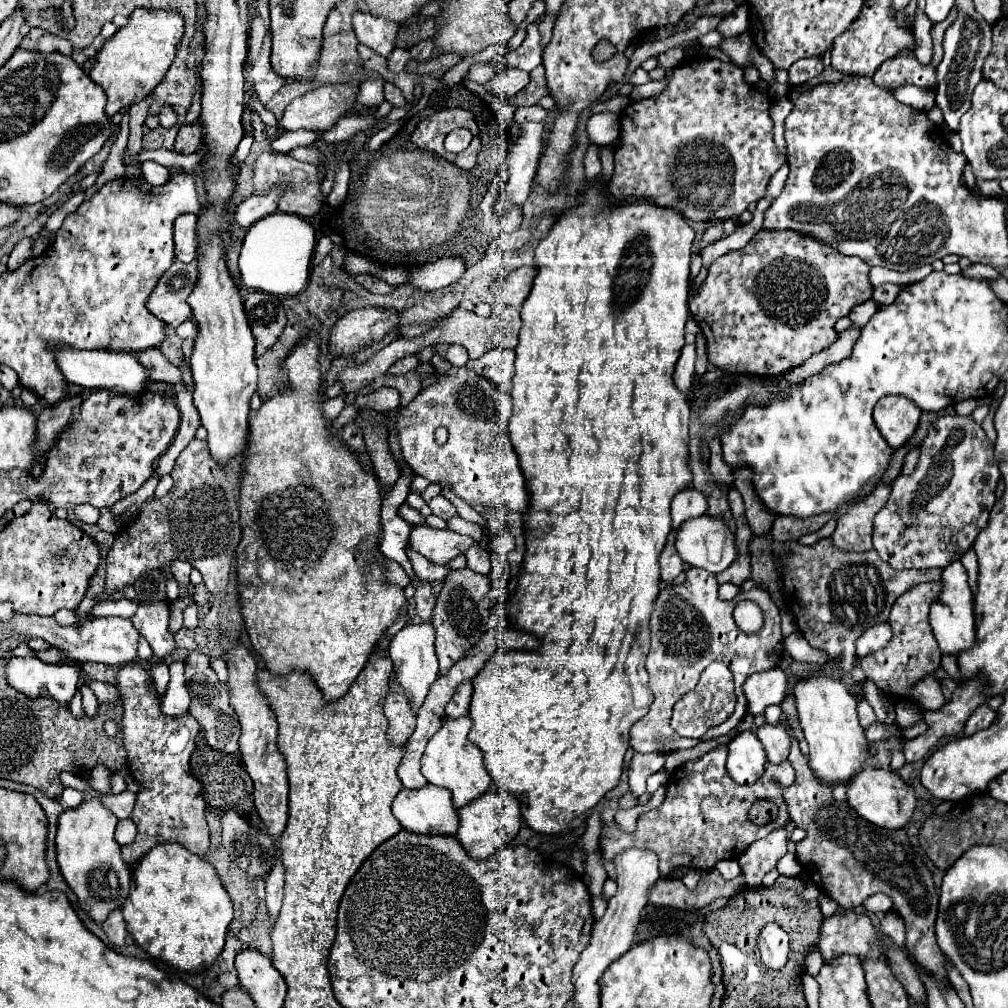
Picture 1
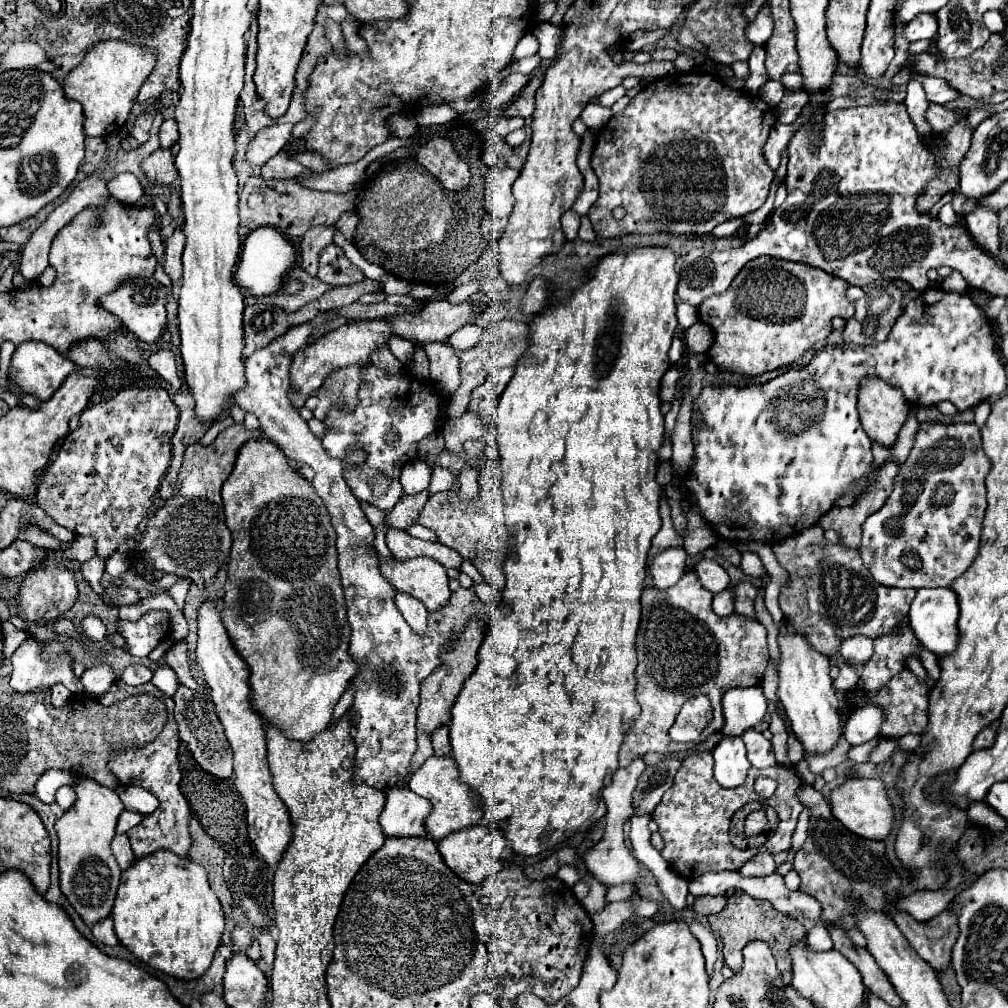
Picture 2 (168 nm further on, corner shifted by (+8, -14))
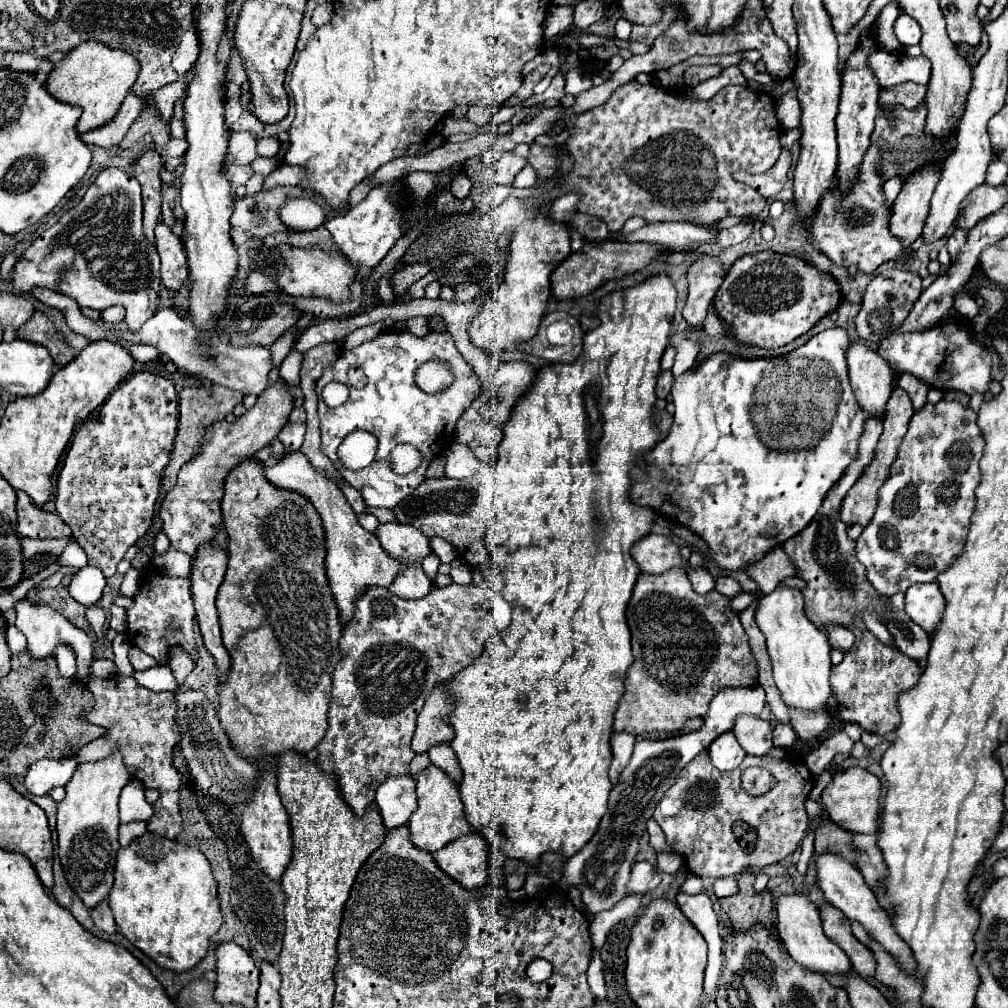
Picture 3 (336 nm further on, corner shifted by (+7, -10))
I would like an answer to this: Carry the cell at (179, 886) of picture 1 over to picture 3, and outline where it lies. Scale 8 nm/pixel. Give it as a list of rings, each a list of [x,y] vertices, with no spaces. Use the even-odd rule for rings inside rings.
[[[145,833],[145,835],[137,837],[137,839],[133,839],[129,847],[119,849],[117,863],[115,863],[115,885],[113,885],[111,895],[109,895],[109,907],[111,907],[113,915],[115,915],[115,923],[117,923],[119,931],[121,931],[137,949],[141,949],[141,951],[143,951],[149,959],[153,959],[159,967],[169,969],[169,971],[177,971],[177,973],[179,973],[179,971],[189,971],[189,969],[193,969],[193,967],[205,957],[211,935],[215,935],[215,933],[219,931],[221,923],[223,923],[221,911],[219,911],[219,899],[217,899],[217,881],[215,881],[215,877],[213,877],[213,873],[211,873],[211,867],[209,867],[207,857],[205,857],[199,849],[191,849],[191,847],[187,847],[187,845],[181,845],[181,843],[177,843],[177,841],[169,841],[169,839],[159,837],[159,835],[155,835],[155,833]]]

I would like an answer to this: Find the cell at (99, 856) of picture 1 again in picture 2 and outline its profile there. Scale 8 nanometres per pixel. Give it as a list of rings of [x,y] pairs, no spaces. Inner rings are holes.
[[[78,779],[72,785],[74,793],[76,793],[76,801],[74,805],[62,813],[62,817],[56,819],[56,833],[58,833],[58,853],[60,853],[60,887],[64,891],[64,895],[68,897],[68,901],[72,903],[72,907],[78,911],[78,915],[84,919],[86,925],[94,925],[100,919],[106,919],[112,913],[114,907],[114,899],[116,899],[116,889],[120,883],[120,867],[112,855],[110,849],[110,841],[116,835],[116,821],[120,817],[120,813],[124,811],[124,803],[118,797],[116,789],[112,787],[104,787],[100,783],[96,783],[94,779]]]

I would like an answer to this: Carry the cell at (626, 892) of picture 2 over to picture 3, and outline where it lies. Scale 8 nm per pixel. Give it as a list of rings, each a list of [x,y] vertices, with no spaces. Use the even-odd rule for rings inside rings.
[[[637,861],[631,867],[631,879],[627,883],[629,893],[649,893],[661,883],[659,873],[647,861]]]

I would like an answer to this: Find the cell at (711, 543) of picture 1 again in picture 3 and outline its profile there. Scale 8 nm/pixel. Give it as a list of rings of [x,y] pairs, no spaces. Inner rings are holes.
[[[719,575],[715,579],[715,591],[719,591],[721,595],[727,595],[727,597],[735,597],[741,591],[741,587],[739,587],[739,583],[735,579]]]

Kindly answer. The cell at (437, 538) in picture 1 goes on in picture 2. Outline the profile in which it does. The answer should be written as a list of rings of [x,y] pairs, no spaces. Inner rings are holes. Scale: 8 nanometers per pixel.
[[[378,555],[382,577],[396,587],[396,591],[404,591],[416,599],[420,599],[428,611],[438,611],[450,599],[448,589],[448,575],[446,569],[430,559],[430,557],[416,557],[416,559],[386,559]]]

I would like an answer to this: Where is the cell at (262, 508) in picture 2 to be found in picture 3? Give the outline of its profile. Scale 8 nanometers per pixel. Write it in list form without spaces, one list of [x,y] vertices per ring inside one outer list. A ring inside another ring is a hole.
[[[255,457],[243,459],[233,471],[229,471],[229,475],[225,479],[225,495],[221,501],[221,509],[223,509],[225,531],[229,537],[229,563],[227,563],[225,581],[221,583],[221,589],[217,595],[217,611],[219,611],[219,621],[221,621],[223,643],[231,655],[231,665],[233,665],[231,673],[223,681],[223,687],[219,689],[221,727],[227,731],[227,735],[231,735],[231,743],[235,743],[235,749],[247,759],[259,759],[259,757],[267,757],[267,755],[273,757],[287,749],[307,753],[323,739],[323,735],[329,727],[327,715],[329,715],[329,701],[331,701],[331,671],[335,671],[335,667],[339,663],[339,639],[343,635],[343,623],[339,617],[339,609],[331,595],[331,587],[329,587],[327,573],[325,573],[327,547],[325,547],[325,529],[323,529],[321,515],[317,513],[313,503],[307,497],[303,497],[301,493],[279,489],[277,485],[269,483],[265,477],[265,465],[261,461],[257,461]]]

